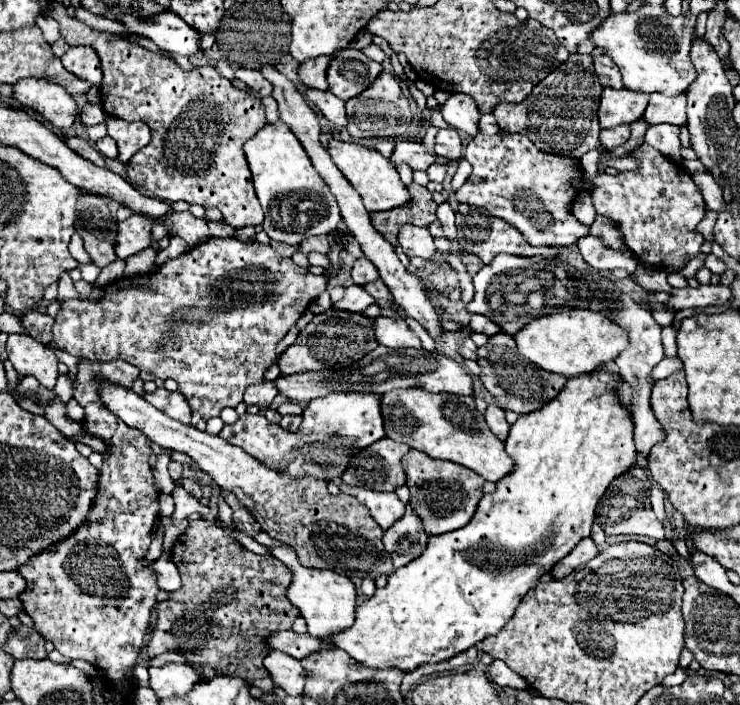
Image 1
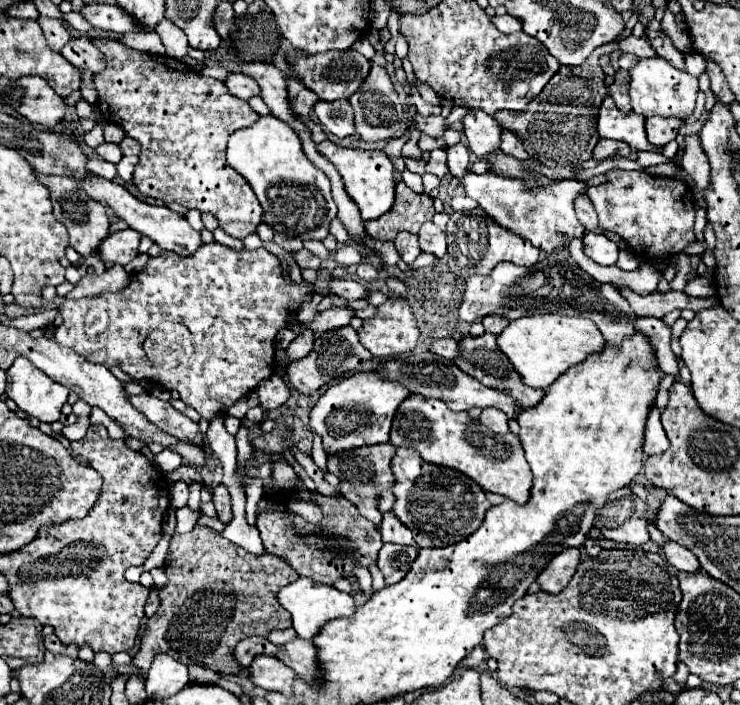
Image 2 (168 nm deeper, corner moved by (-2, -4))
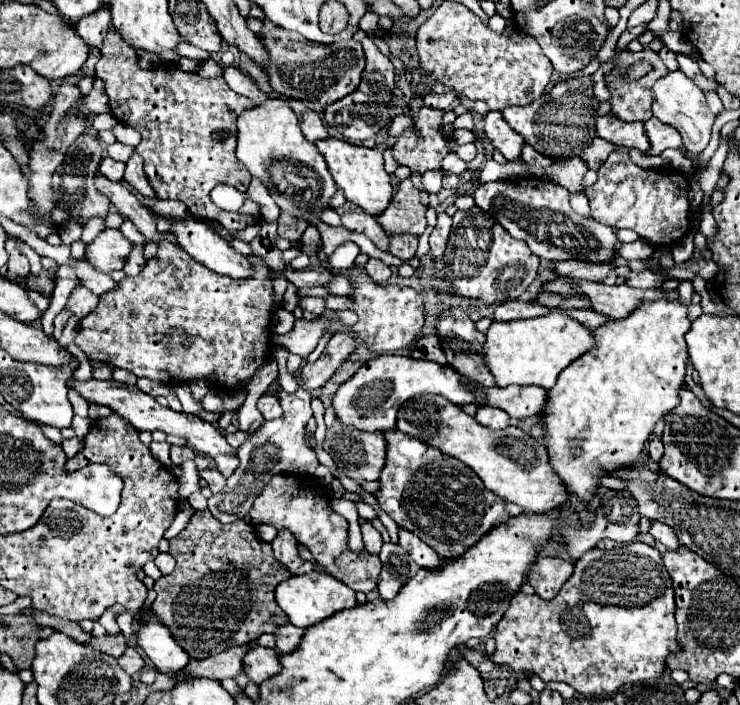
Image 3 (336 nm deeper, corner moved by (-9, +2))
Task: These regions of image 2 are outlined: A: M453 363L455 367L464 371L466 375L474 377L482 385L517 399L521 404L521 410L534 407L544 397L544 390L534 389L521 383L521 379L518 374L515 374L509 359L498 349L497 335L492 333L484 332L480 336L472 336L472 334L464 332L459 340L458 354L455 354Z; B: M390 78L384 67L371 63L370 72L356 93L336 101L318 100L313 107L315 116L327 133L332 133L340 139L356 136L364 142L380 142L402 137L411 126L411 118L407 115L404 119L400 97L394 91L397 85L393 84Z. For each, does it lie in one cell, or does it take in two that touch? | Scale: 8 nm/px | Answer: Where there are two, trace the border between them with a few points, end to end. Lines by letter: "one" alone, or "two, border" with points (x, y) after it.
A: one
B: two, border (349, 98), (349, 104), (353, 109), (354, 115), (355, 135)

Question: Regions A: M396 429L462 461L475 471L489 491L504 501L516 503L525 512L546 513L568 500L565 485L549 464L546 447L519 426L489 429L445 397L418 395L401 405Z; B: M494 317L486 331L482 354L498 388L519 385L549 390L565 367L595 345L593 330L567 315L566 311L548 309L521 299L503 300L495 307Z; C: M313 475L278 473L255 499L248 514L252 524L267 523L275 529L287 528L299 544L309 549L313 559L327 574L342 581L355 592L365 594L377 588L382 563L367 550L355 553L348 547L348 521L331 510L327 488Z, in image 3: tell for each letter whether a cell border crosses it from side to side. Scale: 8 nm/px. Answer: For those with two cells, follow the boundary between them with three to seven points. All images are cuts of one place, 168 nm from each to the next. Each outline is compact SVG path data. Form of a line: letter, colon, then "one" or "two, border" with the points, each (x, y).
A: one
B: two, border (551, 310), (530, 318), (505, 321), (494, 320)
C: one

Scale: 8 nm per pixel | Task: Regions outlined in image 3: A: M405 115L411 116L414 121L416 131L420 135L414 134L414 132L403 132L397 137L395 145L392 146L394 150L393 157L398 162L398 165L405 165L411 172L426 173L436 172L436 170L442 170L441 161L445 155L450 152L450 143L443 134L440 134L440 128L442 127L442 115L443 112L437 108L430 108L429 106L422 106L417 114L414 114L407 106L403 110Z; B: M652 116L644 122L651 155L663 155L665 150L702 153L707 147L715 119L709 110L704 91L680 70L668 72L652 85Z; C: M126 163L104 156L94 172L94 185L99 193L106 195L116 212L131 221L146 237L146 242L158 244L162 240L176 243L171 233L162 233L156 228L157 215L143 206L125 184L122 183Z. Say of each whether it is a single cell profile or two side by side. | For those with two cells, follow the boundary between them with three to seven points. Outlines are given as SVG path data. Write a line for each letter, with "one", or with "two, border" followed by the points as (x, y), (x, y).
A: one
B: two, border (652, 116), (670, 124), (675, 129), (681, 137), (681, 143), (684, 146), (683, 151)
C: two, border (98, 169), (112, 181), (121, 181)

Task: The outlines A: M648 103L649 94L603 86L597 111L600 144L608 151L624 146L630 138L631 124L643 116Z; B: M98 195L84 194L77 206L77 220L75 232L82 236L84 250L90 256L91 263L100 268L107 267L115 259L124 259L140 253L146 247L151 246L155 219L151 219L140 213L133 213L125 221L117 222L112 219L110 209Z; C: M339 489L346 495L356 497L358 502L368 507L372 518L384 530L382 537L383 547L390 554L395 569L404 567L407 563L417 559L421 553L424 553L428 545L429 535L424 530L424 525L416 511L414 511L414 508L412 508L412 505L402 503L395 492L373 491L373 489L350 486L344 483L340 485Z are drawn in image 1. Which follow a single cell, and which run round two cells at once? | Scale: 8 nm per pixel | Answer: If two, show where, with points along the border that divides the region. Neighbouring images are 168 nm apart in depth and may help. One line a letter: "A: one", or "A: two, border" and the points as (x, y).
A: two, border (630, 124), (620, 123), (601, 129)
B: two, border (117, 222), (115, 254), (119, 257)
C: two, border (405, 504), (403, 514), (384, 530)

